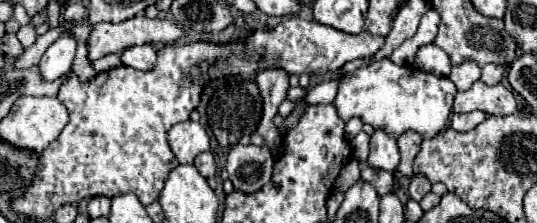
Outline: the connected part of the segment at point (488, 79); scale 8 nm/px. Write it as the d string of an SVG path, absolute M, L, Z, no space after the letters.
M486 64L482 68L482 82L488 84L488 86L496 86L502 82L502 76L504 76L504 70L506 68L500 68L500 64Z

